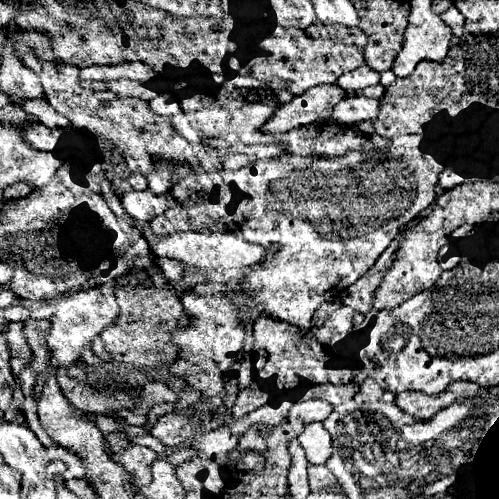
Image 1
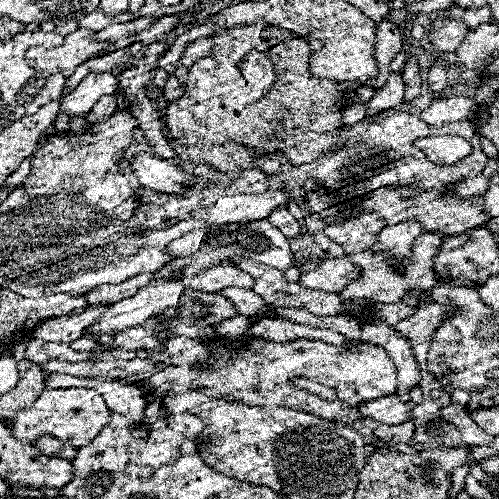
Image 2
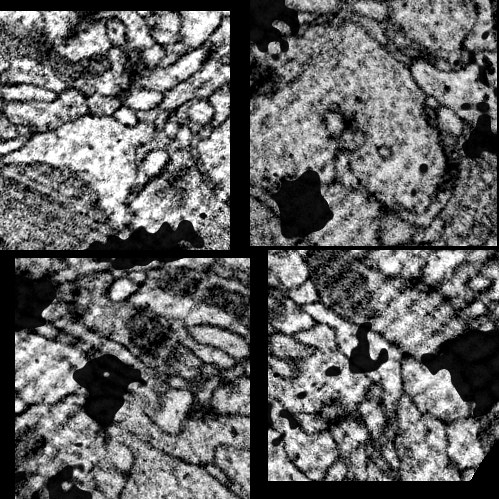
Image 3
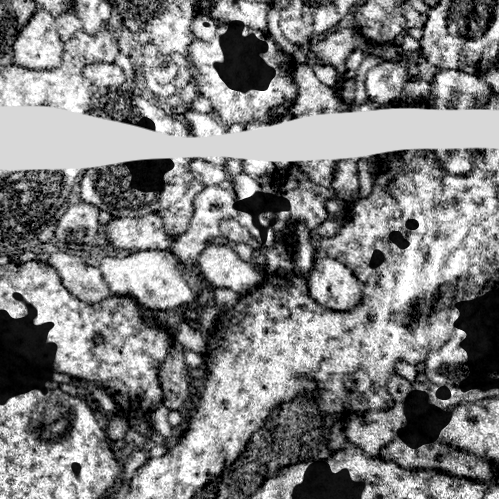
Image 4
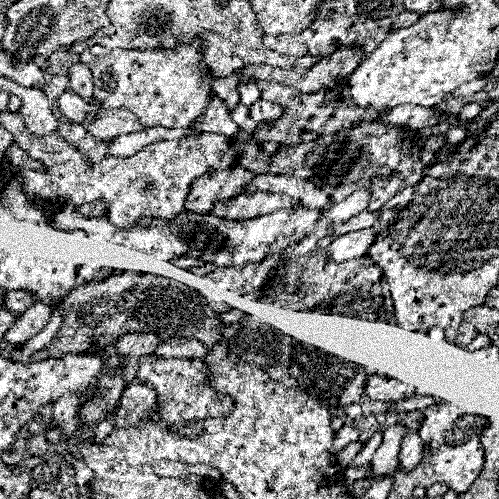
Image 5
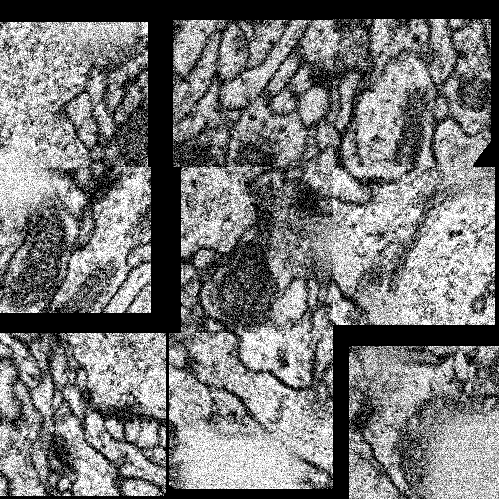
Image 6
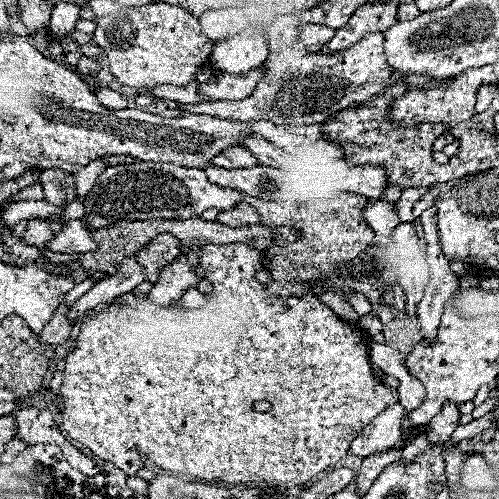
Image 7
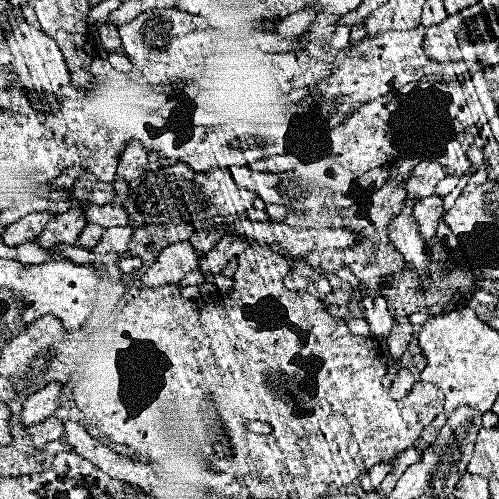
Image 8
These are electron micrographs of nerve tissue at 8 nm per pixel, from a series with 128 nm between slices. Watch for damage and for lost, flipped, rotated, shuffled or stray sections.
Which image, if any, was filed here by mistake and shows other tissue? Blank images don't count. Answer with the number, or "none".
4

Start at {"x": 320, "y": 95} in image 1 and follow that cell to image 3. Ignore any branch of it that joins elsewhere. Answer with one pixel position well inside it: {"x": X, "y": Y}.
{"x": 194, "y": 296}

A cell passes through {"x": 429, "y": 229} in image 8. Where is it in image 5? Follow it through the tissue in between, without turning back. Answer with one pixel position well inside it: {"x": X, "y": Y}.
{"x": 344, "y": 248}

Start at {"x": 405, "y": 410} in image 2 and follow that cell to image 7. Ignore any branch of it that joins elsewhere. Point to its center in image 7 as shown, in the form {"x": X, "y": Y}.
{"x": 158, "y": 44}

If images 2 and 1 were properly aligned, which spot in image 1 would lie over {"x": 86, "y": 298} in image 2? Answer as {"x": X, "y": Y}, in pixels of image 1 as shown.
{"x": 327, "y": 130}

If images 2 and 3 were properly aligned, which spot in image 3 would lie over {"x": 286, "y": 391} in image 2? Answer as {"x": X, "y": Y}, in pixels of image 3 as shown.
{"x": 225, "y": 462}

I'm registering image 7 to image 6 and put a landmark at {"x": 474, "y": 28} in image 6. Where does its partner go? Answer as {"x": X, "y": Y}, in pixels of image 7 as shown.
{"x": 319, "y": 17}

